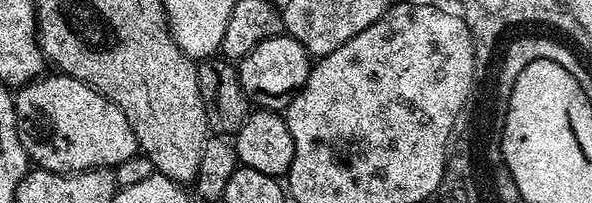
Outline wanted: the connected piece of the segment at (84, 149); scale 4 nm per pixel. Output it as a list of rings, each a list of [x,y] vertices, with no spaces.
[[[44,76],[22,86],[23,90],[31,93],[31,101],[35,101],[35,113],[39,105],[43,105],[43,109],[51,113],[47,121],[55,121],[52,129],[59,131],[53,140],[55,150],[52,153],[39,153],[36,157],[34,154],[33,161],[38,168],[47,169],[50,173],[83,173],[86,169],[116,167],[137,153],[133,127],[121,107],[81,79],[54,76]]]

